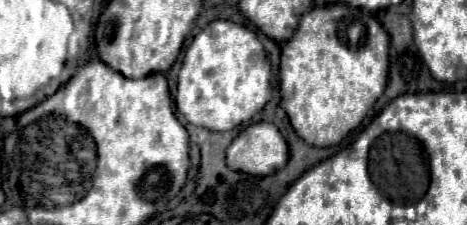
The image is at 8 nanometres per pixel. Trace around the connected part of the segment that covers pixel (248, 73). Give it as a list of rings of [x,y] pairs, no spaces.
[[[211,21],[191,41],[179,71],[177,109],[191,125],[211,131],[231,131],[249,121],[271,99],[271,65],[263,57],[263,45],[255,31],[235,21]]]

